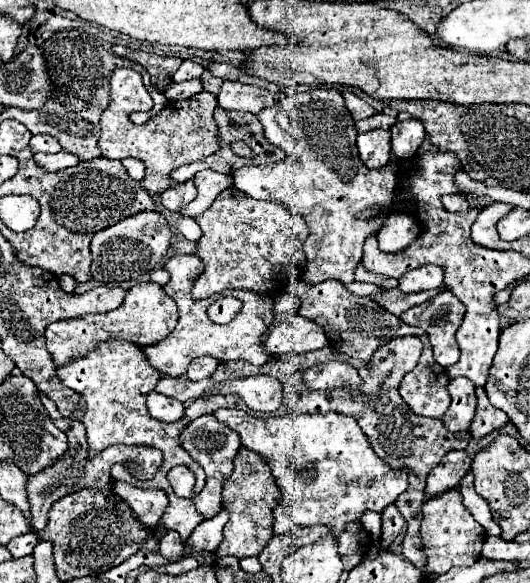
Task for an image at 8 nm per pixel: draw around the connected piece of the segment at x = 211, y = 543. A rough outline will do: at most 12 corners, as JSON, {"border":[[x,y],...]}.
{"border":[[226,507],[202,521],[188,539],[190,551],[216,551],[222,527],[228,521]]}

